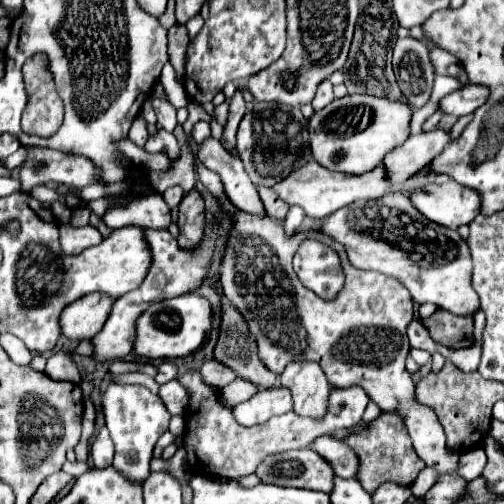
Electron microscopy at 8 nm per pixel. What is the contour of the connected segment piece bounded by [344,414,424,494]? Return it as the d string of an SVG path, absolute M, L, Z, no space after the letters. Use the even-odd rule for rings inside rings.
M382 414L378 420L370 422L362 432L348 436L344 440L352 452L356 452L360 466L358 466L358 482L366 488L366 492L376 492L380 484L394 482L400 486L408 486L416 480L418 472L424 468L424 462L416 456L408 432L404 430L402 418L396 414Z

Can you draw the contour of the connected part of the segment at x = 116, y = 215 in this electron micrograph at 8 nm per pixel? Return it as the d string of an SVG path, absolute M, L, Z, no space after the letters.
M154 192L148 196L138 196L128 206L114 206L104 216L106 224L112 228L142 226L152 230L166 230L170 226L170 208L164 198Z

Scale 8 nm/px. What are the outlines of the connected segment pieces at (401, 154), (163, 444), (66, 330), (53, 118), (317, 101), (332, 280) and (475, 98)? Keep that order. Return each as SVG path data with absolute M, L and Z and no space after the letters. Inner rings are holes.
M432 130L410 136L402 146L388 152L382 166L388 172L388 180L392 184L400 184L426 168L448 144L448 132Z
M166 431L157 441L153 450L153 457L160 458L163 450L174 441L175 436L171 434L169 431Z
M92 292L76 302L72 302L60 314L60 332L68 340L82 342L90 340L104 326L106 316L112 310L112 298L100 292Z
M36 54L24 64L22 72L28 94L22 128L24 132L36 136L52 136L64 120L64 106L56 94L52 72L48 72L46 66L48 58L44 54Z
M326 78L326 80L322 80L322 84L318 86L318 92L316 92L314 100L312 100L314 110L320 110L320 108L324 108L326 104L330 104L332 98L334 98L334 94L332 94L332 84L330 84L330 80Z
M306 240L294 256L294 272L300 282L324 300L334 300L344 288L344 272L339 256L328 246Z
M466 84L460 86L458 90L450 92L440 100L440 110L446 114L454 114L456 118L472 114L476 108L480 108L488 98L488 88L486 86L476 86L476 84Z

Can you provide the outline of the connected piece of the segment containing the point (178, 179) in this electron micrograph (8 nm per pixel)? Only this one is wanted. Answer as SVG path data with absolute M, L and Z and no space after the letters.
M177 124L173 133L181 147L180 158L171 161L170 170L166 172L151 172L149 174L149 181L154 182L151 183L152 186L160 193L173 185L179 185L187 192L194 188L196 181L195 156L189 147L182 125Z

